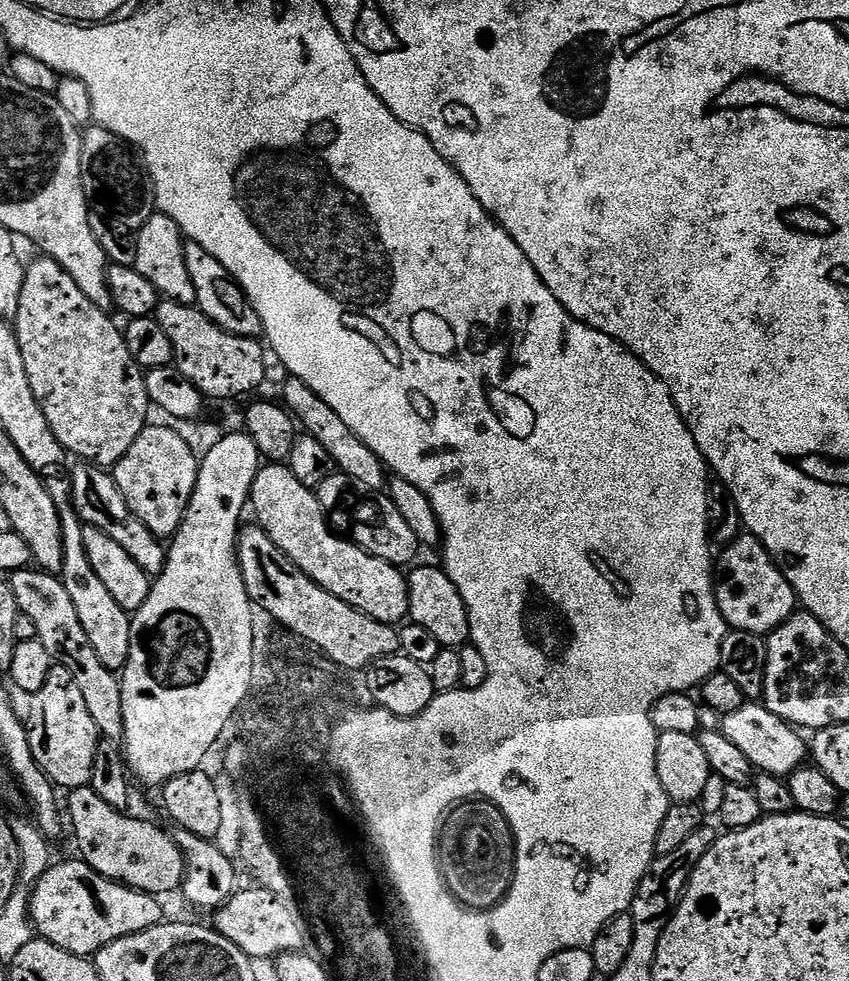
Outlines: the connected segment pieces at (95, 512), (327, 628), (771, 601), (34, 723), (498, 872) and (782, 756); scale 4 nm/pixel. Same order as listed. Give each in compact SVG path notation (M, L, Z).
M80 462L71 469L72 474L72 505L80 519L89 528L102 530L102 534L110 534L138 566L147 572L149 577L155 578L162 574L166 548L163 543L150 530L146 530L146 522L138 518L126 506L126 498L118 490L115 479L105 469L87 462Z
M259 526L251 527L245 527L237 539L236 559L240 561L242 578L246 582L248 597L252 599L253 605L260 606L264 600L265 610L281 624L279 626L281 629L310 642L315 648L322 650L325 656L329 660L333 660L339 668L352 674L356 674L359 668L367 670L377 660L397 655L401 651L400 634L393 625L378 622L374 618L362 614L362 610L354 610L354 606L342 602L342 598L334 598L334 594L322 590L322 586L315 584L305 572L299 572L292 565L290 558L286 558L286 554L282 554L282 550L278 550L278 546L274 546L274 542Z
M742 534L734 542L723 545L721 552L724 553L721 556L719 553L714 560L714 587L716 605L729 629L764 636L786 623L797 611L798 601L790 582L786 582L782 570L772 561L772 555L764 549L762 542L758 542L756 536Z
M53 663L50 674L46 674L46 686L31 693L26 725L30 740L30 753L57 789L71 790L87 788L94 774L94 754L102 737L86 701L82 699L70 670Z
M476 796L476 800L468 800L464 808L456 808L456 812L446 818L446 826L442 826L444 872L448 872L452 888L456 888L456 896L468 900L468 904L476 904L476 908L484 912L499 909L516 876L518 841L517 823L502 814L502 808L492 796Z
M746 702L742 710L734 710L734 714L724 717L723 733L734 746L738 746L738 750L742 750L742 754L746 754L746 758L750 758L757 773L766 776L787 778L794 770L805 767L810 756L809 741L803 740L800 737L803 735L793 725L778 718L778 714L760 702Z

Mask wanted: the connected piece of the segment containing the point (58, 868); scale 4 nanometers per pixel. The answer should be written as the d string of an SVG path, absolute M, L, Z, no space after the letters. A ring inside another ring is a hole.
M83 859L64 860L53 863L38 878L38 882L31 885L32 901L28 915L32 927L38 933L39 939L54 942L62 950L75 956L95 957L97 952L114 942L118 938L126 938L135 932L153 928L155 924L165 919L164 908L159 904L157 897L150 892L138 892L134 888L127 888L125 884L117 884L115 880L107 880L102 874L94 871Z

